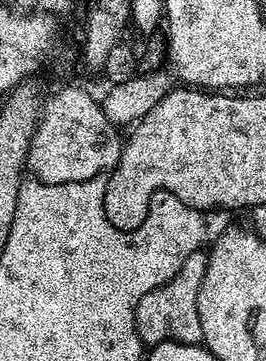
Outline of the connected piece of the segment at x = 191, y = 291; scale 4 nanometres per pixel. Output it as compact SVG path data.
M205 251L193 252L180 266L180 270L168 283L154 288L144 298L140 298L134 315L134 327L143 345L163 344L166 340L175 340L181 344L202 344L202 327L198 313L198 295L202 279L206 273L208 256Z

